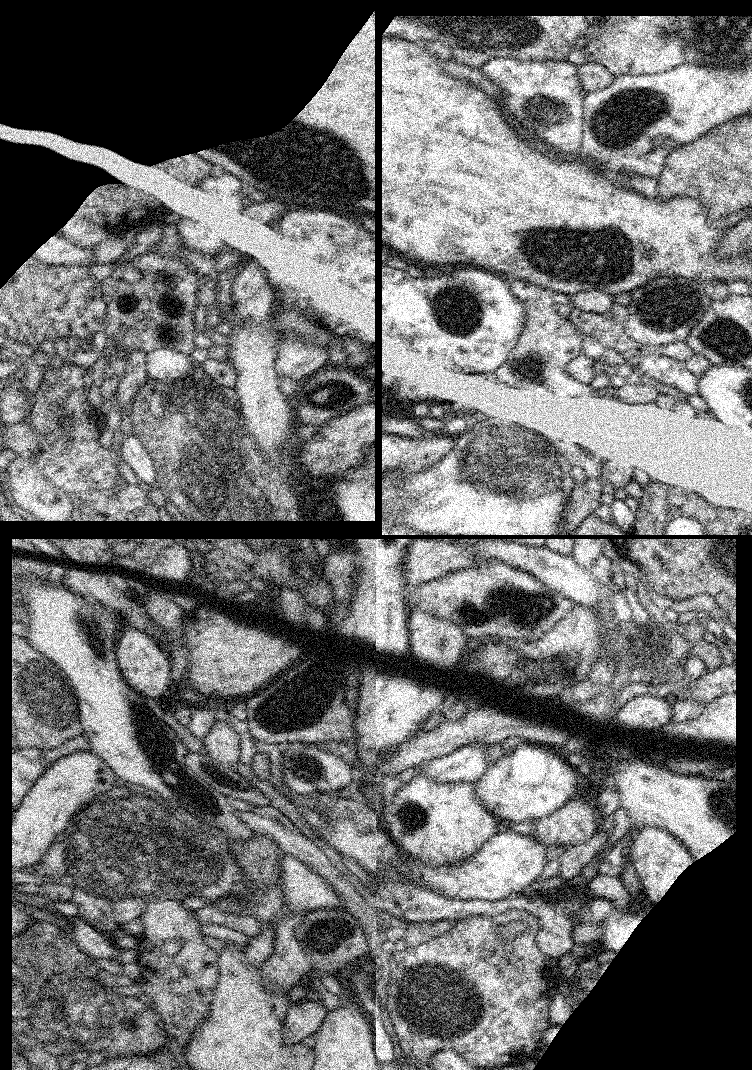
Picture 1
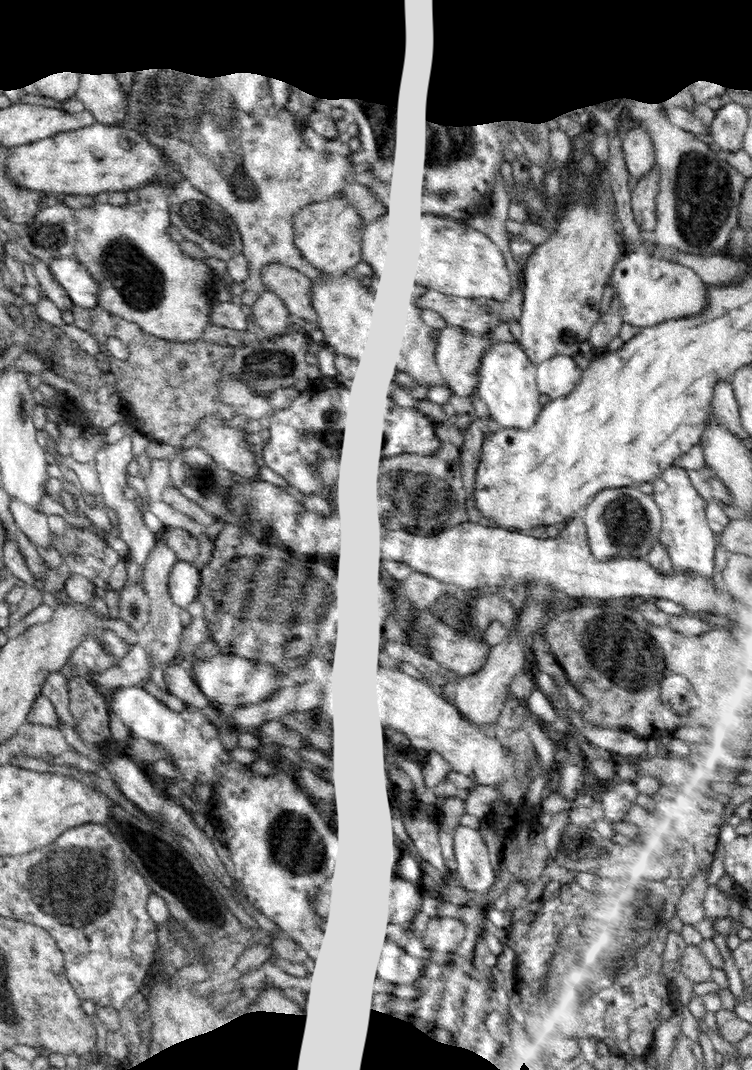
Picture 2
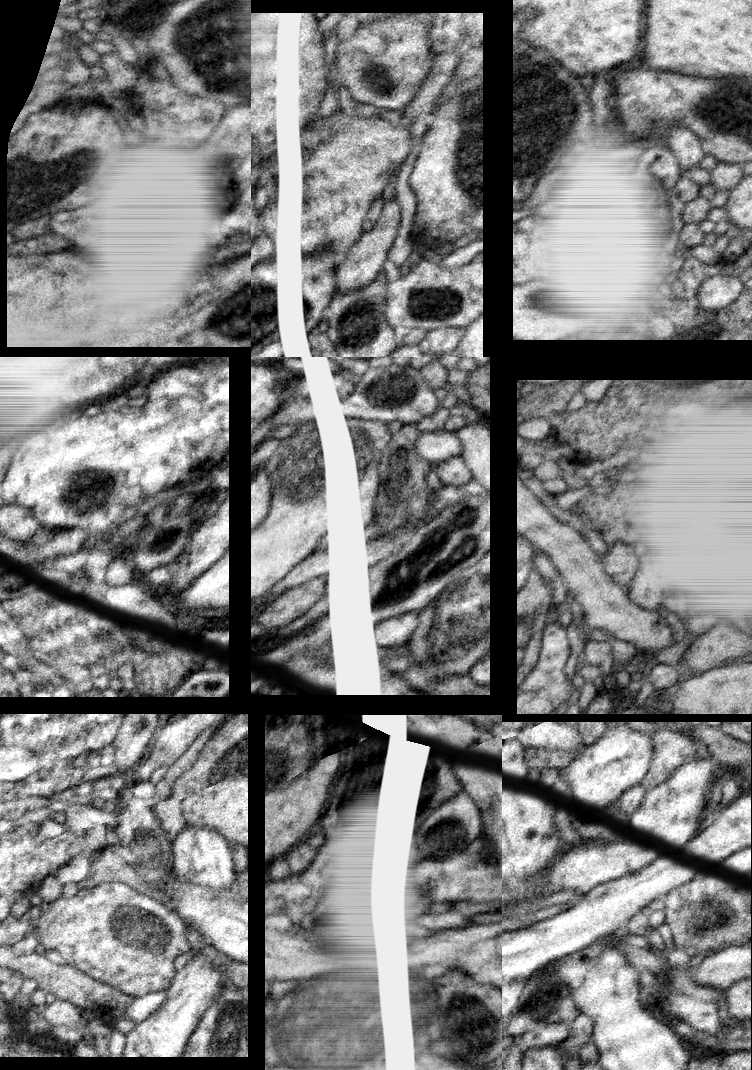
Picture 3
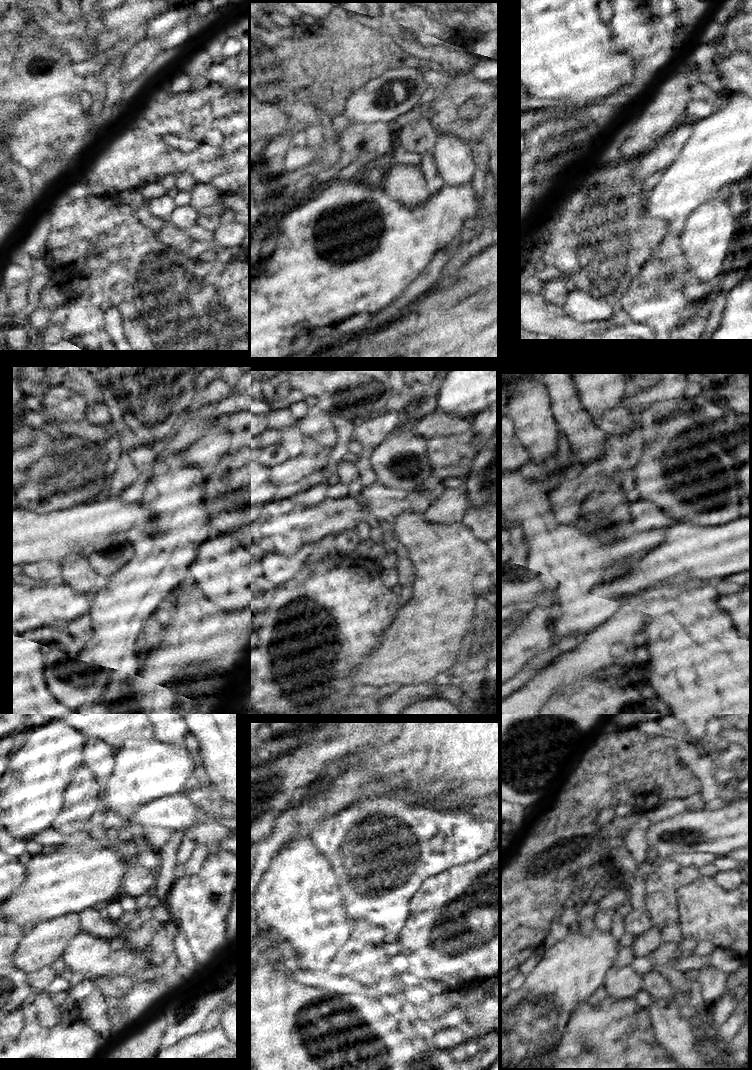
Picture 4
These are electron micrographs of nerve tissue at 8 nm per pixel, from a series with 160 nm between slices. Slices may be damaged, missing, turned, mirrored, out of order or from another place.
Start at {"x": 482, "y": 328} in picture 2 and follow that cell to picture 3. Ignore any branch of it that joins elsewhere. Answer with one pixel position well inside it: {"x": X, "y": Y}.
{"x": 670, "y": 748}

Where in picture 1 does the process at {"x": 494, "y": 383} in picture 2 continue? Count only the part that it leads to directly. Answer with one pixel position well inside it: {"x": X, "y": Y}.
{"x": 529, "y": 781}

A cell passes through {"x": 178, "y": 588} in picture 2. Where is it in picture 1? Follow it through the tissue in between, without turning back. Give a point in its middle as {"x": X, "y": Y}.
{"x": 589, "y": 543}

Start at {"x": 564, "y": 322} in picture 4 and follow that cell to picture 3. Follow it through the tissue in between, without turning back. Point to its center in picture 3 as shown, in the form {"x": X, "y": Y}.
{"x": 605, "y": 608}

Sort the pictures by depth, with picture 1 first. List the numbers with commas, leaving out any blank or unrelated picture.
1, 3, 4, 2

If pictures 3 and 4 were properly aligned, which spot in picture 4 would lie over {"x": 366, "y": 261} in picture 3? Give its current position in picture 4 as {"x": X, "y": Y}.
{"x": 413, "y": 543}

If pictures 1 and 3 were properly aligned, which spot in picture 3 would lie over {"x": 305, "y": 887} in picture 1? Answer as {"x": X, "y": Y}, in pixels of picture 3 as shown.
{"x": 506, "y": 958}

